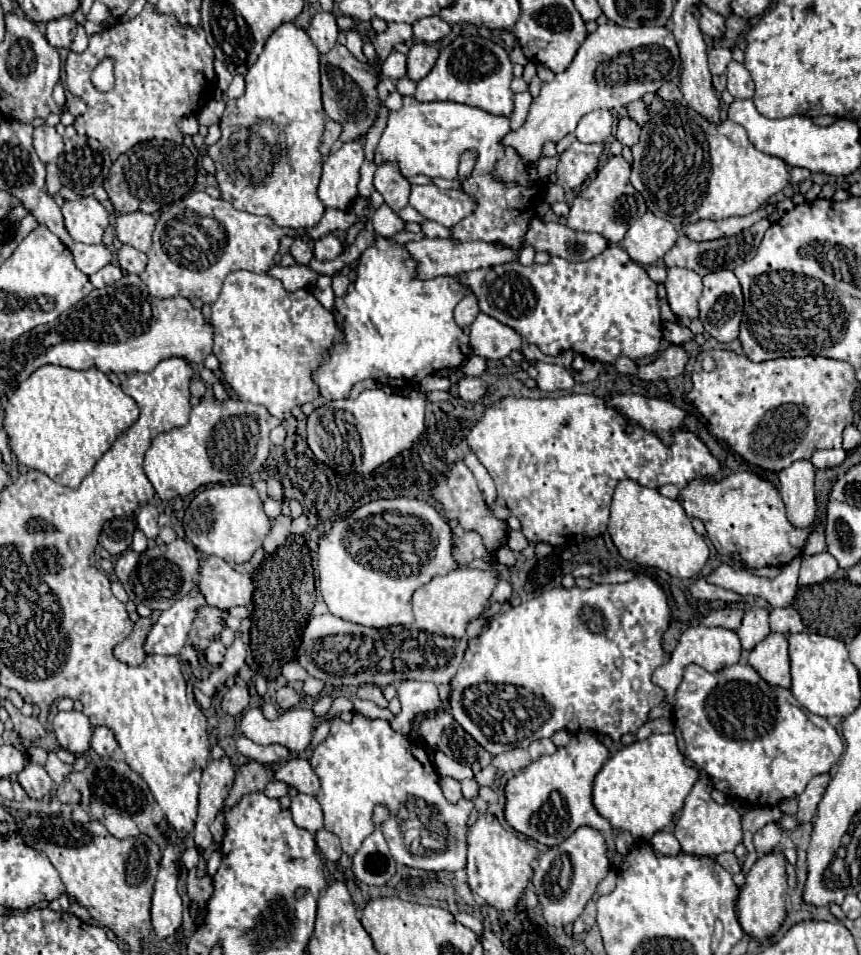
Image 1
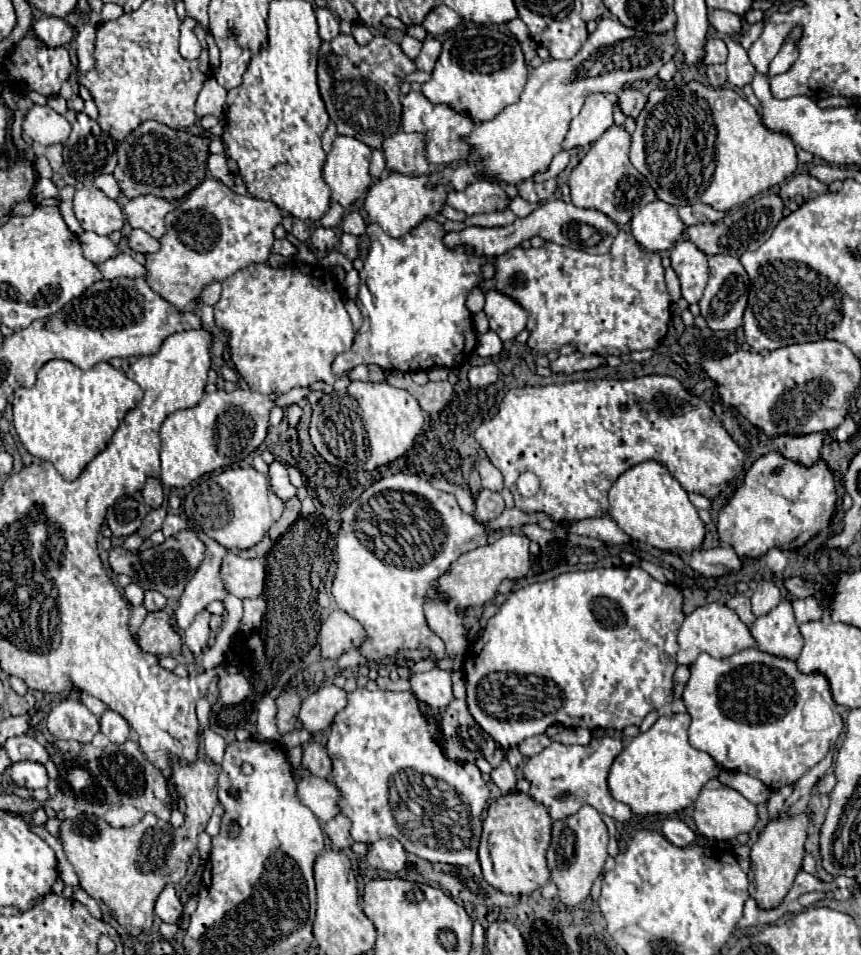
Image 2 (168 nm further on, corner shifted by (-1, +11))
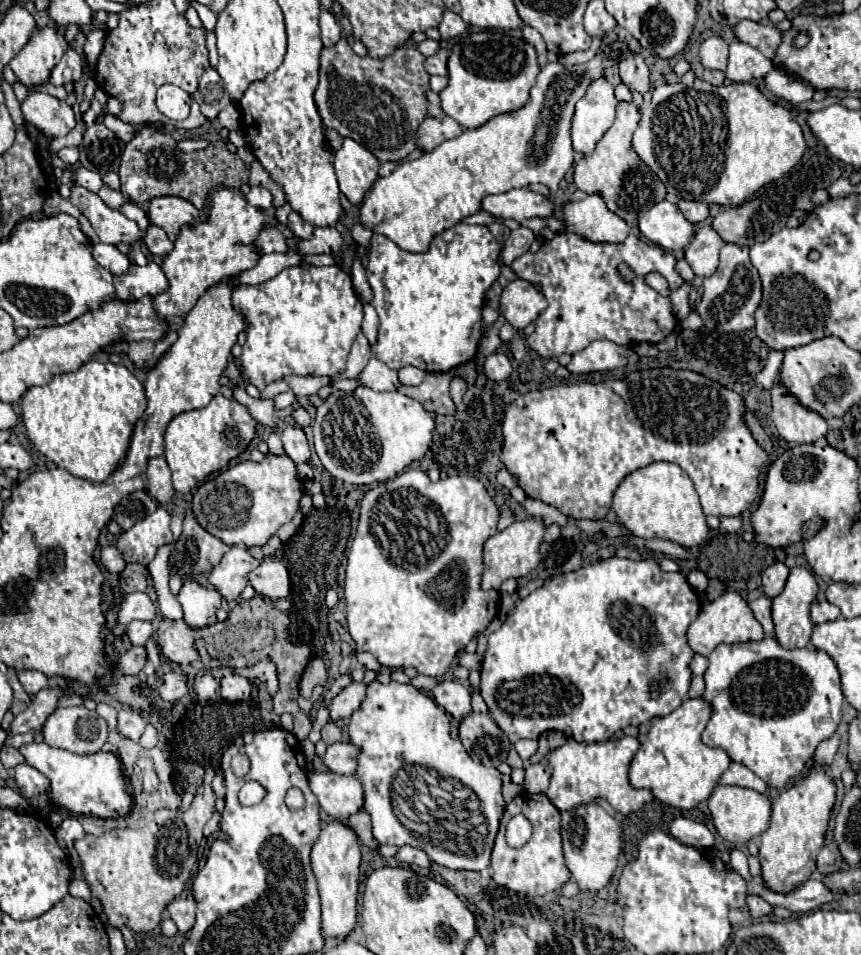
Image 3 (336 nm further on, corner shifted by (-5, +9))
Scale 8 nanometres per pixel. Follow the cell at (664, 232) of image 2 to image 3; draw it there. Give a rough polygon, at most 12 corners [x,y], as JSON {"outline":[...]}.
{"outline":[[658,202],[640,218],[644,238],[684,250],[694,226],[680,208]]}

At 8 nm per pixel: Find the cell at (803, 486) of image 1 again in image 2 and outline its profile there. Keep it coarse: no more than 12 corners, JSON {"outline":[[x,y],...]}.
{"outline":[[822,434],[780,436],[776,446],[784,458],[814,466]]}

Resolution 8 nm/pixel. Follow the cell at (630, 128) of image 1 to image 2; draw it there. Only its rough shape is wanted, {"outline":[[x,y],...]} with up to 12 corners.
{"outline":[[636,88],[618,94],[626,116],[636,120],[646,104],[646,96]]}

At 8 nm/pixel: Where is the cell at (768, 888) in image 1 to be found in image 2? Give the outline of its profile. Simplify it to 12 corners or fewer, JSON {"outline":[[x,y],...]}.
{"outline":[[806,814],[752,844],[750,898],[776,908],[802,868]]}

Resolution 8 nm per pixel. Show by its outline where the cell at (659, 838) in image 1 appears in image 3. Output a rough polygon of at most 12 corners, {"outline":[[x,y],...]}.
{"outline":[[676,818],[670,834],[698,850],[714,846],[714,834],[704,824]]}

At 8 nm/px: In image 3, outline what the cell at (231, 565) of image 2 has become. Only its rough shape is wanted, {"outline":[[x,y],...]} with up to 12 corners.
{"outline":[[262,562],[248,578],[270,600],[288,598],[290,574],[282,562]]}

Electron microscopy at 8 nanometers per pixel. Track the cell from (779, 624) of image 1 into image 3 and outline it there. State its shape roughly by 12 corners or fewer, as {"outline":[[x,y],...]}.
{"outline":[[814,602],[810,616],[814,624],[840,616],[840,608],[830,602]]}

